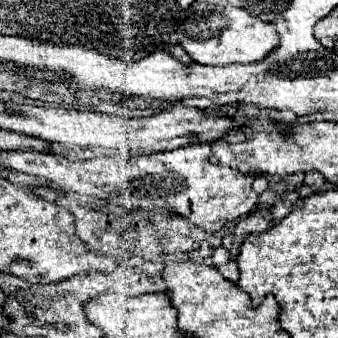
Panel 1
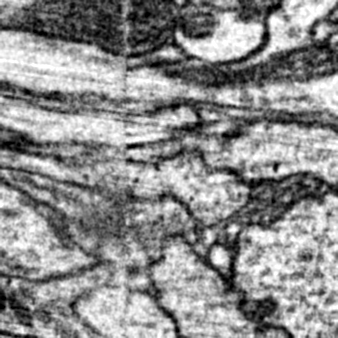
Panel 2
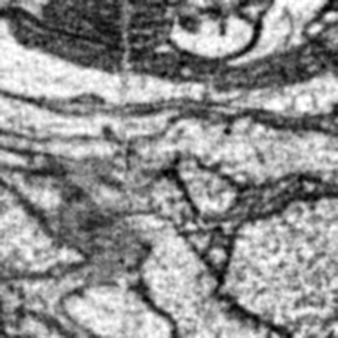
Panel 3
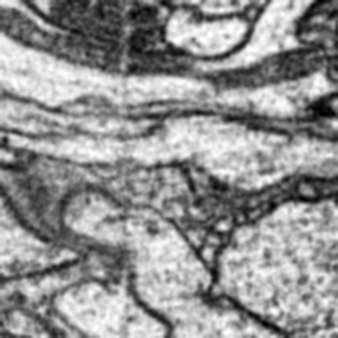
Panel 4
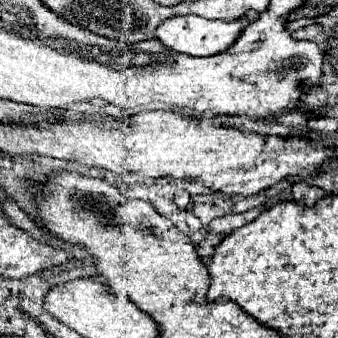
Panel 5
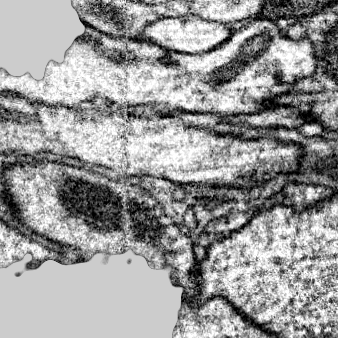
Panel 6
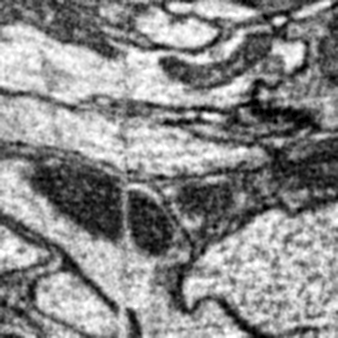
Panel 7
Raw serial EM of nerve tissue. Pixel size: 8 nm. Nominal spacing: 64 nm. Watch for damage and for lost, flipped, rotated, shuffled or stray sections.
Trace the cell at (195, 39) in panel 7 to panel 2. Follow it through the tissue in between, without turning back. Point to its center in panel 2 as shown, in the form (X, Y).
(216, 37)

